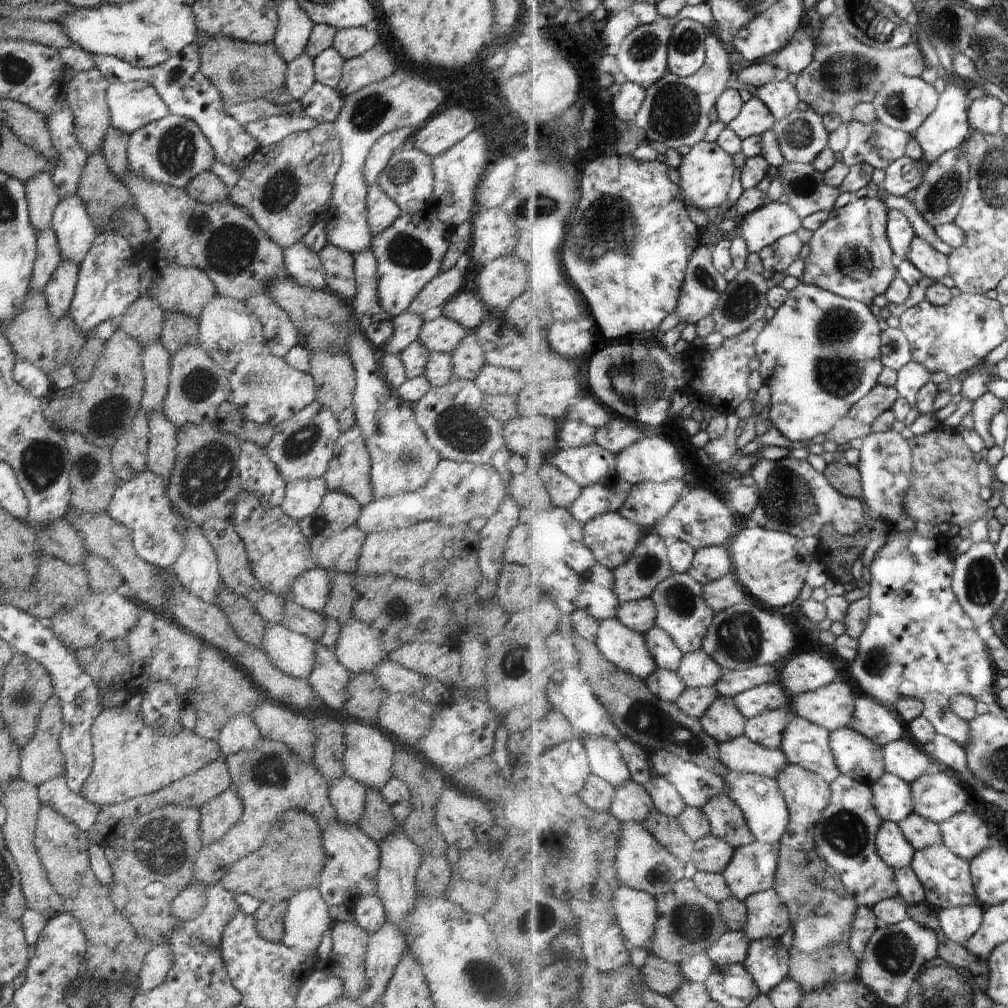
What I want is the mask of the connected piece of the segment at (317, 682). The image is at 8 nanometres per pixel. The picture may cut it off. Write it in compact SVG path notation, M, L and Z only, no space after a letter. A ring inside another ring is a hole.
M320 641L314 646L314 654L316 664L312 674L305 678L306 682L329 708L336 711L344 710L345 702L348 700L346 690L350 684L351 672L338 662L335 651L322 646Z

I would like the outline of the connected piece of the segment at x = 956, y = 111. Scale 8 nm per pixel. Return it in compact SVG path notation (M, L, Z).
M949 80L941 94L938 108L918 129L918 134L915 137L922 144L922 148L925 150L925 161L930 165L938 162L938 158L942 158L948 151L963 147L974 136L975 129L971 125L969 117L969 108L972 102L968 99L968 91L969 86L961 80Z

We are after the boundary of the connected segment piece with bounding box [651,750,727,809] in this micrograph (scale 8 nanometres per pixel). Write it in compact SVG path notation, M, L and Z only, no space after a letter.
M668 750L653 752L651 759L656 774L667 775L692 807L703 809L712 798L720 796L726 790L725 776L688 762Z

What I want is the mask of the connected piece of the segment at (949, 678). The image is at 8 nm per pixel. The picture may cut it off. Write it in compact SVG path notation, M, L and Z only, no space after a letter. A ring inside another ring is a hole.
M900 532L898 536L888 539L884 545L887 547L878 549L875 554L878 557L869 566L871 579L868 586L871 589L869 597L873 603L873 614L865 633L859 638L860 654L854 664L854 676L860 680L866 692L872 694L872 698L878 698L891 708L895 708L902 698L924 700L926 696L936 696L938 692L948 698L972 694L980 701L982 694L997 692L996 680L1001 672L996 670L990 649L978 636L974 620L966 614L952 590L952 574L956 564L950 560L948 550L942 550L940 540L918 534L916 538L912 536L914 534L910 532ZM902 538L910 538L914 542L916 552L912 556L894 556L904 554L904 544L900 542Z

